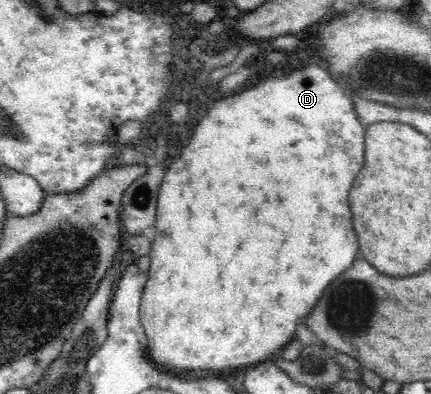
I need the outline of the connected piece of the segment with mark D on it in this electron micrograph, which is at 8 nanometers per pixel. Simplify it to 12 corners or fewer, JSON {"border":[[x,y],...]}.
{"border":[[315,64],[164,176],[158,368],[278,354],[358,254],[366,129]]}

